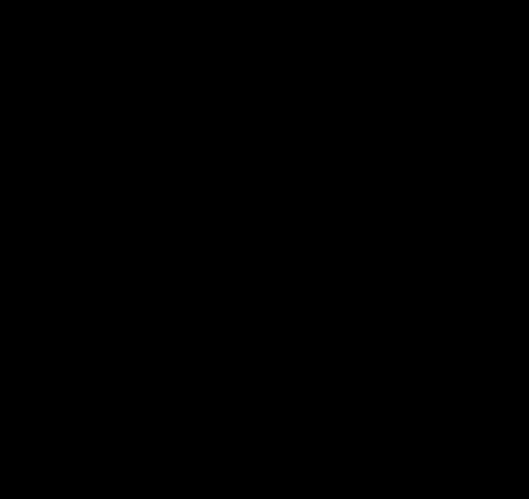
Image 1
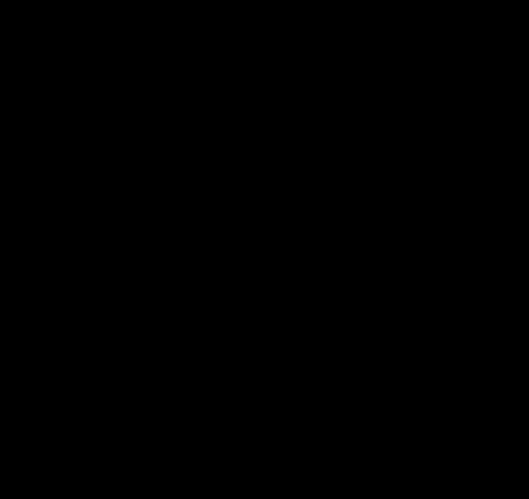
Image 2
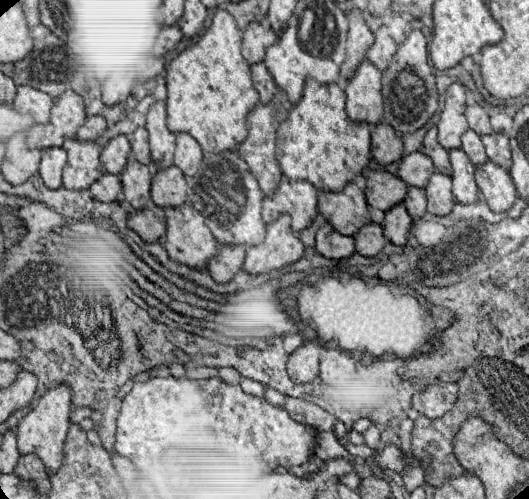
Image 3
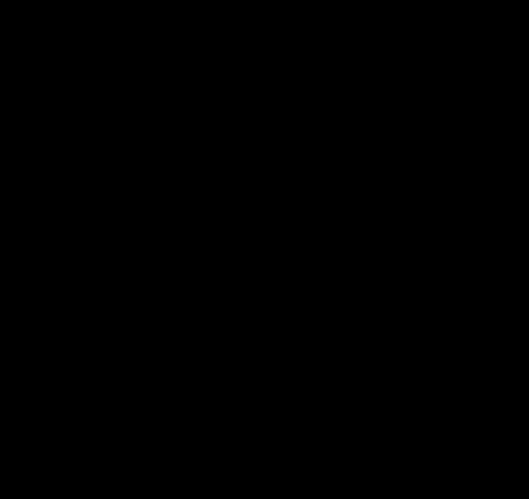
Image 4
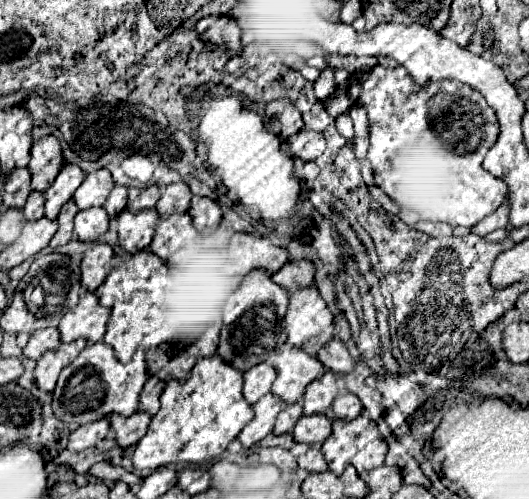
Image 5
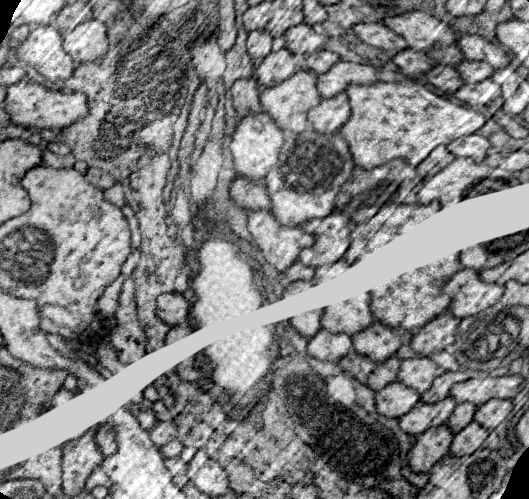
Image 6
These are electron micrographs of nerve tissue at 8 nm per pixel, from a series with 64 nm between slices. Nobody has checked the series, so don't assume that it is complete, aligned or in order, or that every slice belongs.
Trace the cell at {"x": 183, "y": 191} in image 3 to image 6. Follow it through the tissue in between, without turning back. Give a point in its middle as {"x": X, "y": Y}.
{"x": 289, "y": 104}

